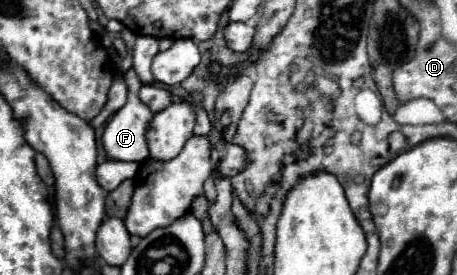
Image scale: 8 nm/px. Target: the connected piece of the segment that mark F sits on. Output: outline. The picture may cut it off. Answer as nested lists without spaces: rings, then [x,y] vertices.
[[[130,68],[124,74],[124,80],[126,80],[126,86],[128,86],[128,102],[126,102],[126,106],[122,106],[106,122],[106,128],[104,128],[104,134],[102,134],[102,146],[104,146],[106,154],[108,154],[108,158],[112,158],[112,160],[120,160],[120,162],[146,162],[150,158],[148,142],[146,142],[146,128],[148,128],[148,122],[152,120],[154,112],[146,104],[142,104],[140,98],[138,98],[138,90],[140,90],[142,82],[136,76],[134,68]]]

